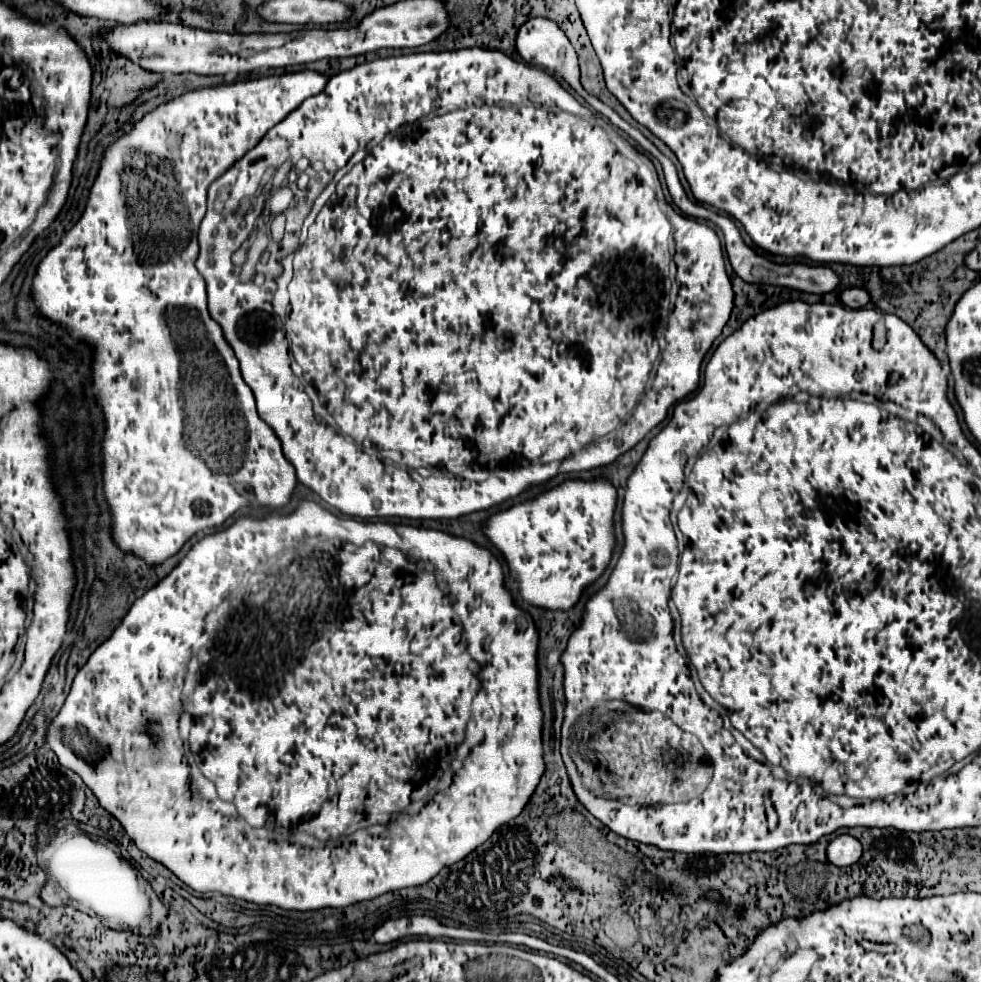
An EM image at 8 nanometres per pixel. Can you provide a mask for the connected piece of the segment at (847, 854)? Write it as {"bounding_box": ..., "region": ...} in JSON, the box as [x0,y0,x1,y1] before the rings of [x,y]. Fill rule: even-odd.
{"bounding_box":[827,835,863,867],"region":[[[851,835],[835,837],[827,847],[827,859],[837,867],[847,867],[857,863],[861,853],[863,853],[861,843]]]}

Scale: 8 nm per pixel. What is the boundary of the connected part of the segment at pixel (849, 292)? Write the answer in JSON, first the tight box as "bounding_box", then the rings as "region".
{"bounding_box":[839,287,869,309],"region":[[[847,287],[839,293],[839,301],[847,307],[853,307],[853,309],[859,309],[859,307],[865,307],[867,301],[869,301],[869,293],[861,287]]]}

